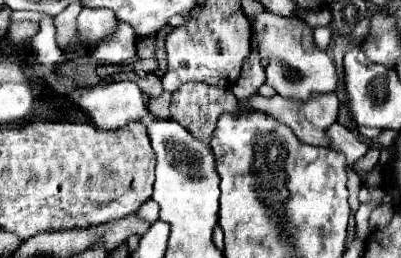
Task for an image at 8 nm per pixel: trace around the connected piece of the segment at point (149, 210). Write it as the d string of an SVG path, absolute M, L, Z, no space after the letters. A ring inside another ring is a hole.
M152 198L148 202L144 202L142 208L138 210L138 216L148 220L148 222L156 222L158 220L158 206L156 206L156 202Z

